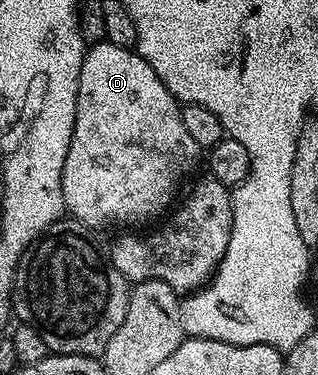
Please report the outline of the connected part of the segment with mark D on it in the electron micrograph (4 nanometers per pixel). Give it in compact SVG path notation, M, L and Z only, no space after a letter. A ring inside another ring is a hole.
M109 41L93 44L83 54L82 64L78 73L78 90L74 101L74 128L72 129L70 144L66 149L66 156L62 162L63 208L69 214L71 211L75 215L71 216L79 224L85 225L87 228L106 227L109 223L134 223L137 219L156 218L166 206L169 208L175 202L174 194L177 193L178 186L182 183L182 143L184 145L189 144L190 138L182 124L179 100L175 99L170 90L163 85L152 67L145 63L141 55L135 53L129 46L114 44Z

